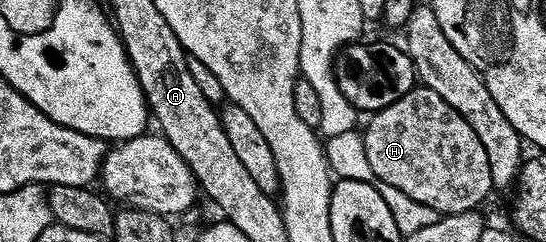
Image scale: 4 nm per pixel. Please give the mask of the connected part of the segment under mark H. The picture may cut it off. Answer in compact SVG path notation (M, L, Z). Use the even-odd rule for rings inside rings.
M417 84L401 100L393 100L385 108L374 111L370 115L367 127L362 127L363 147L365 156L369 160L369 168L385 184L393 184L393 188L401 188L409 200L417 200L417 204L425 204L433 208L440 216L456 214L482 207L487 193L492 193L491 177L489 176L489 159L485 156L485 148L481 140L477 140L477 132L461 120L437 92L429 87Z

